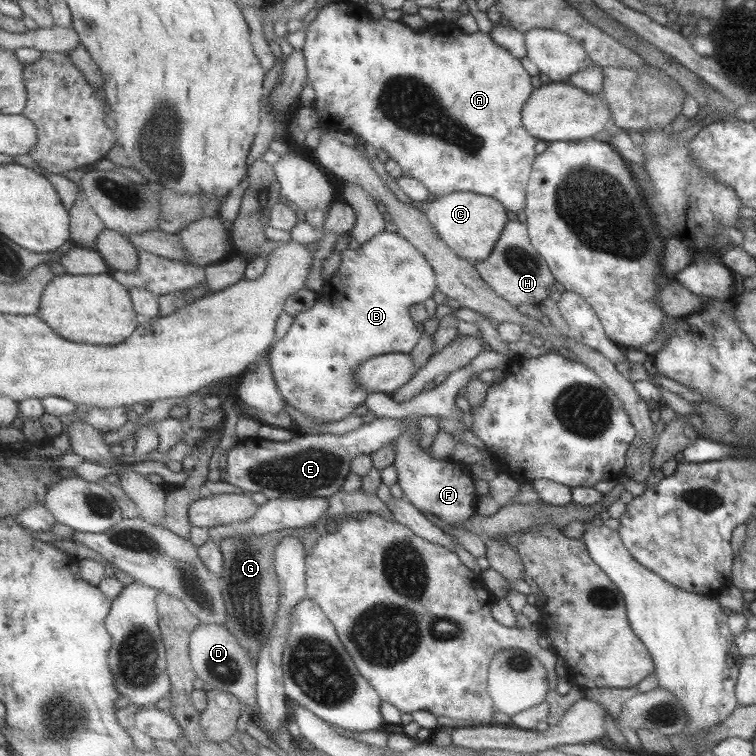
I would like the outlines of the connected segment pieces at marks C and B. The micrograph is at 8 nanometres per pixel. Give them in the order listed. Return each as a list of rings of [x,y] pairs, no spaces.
[[[453,192],[423,205],[423,212],[435,233],[459,258],[473,264],[490,255],[505,223],[506,210],[497,200],[473,192]]]
[[[381,230],[356,249],[341,252],[341,264],[318,292],[321,297],[313,308],[294,317],[290,331],[269,350],[268,357],[279,390],[291,406],[306,412],[323,423],[341,421],[353,414],[367,397],[367,391],[357,382],[356,370],[361,361],[387,353],[408,353],[420,340],[415,329],[411,306],[423,303],[436,292],[431,265],[404,237]]]

